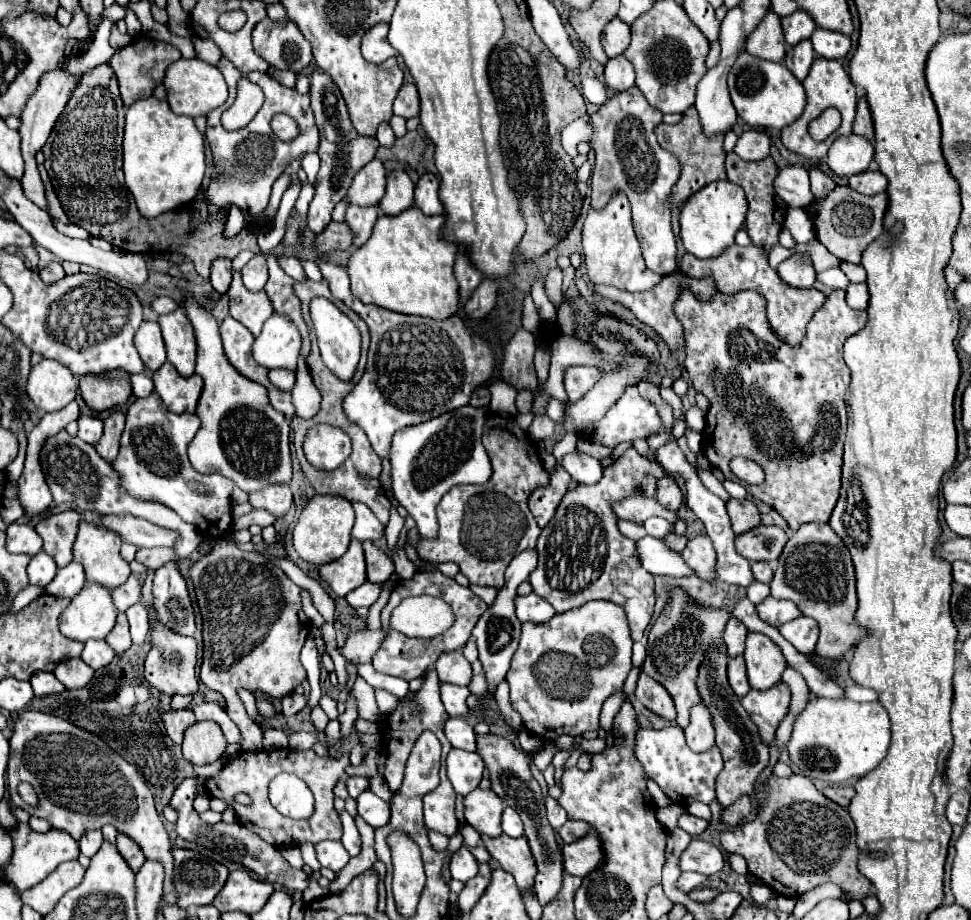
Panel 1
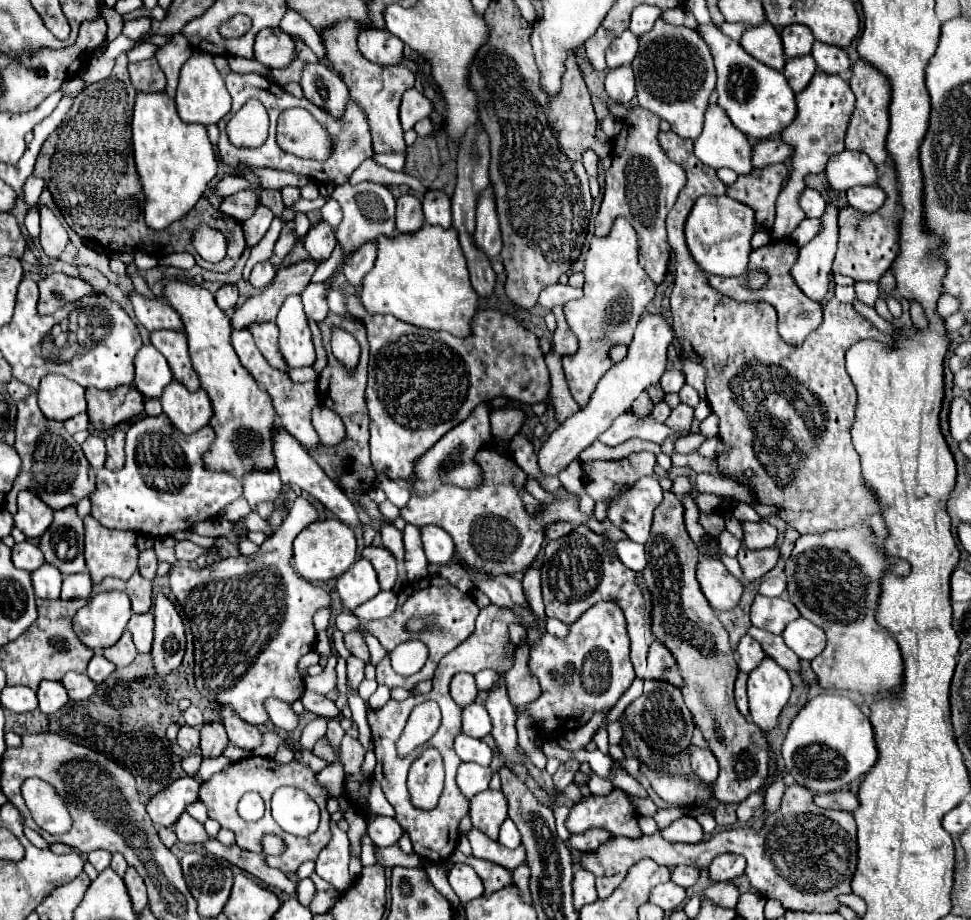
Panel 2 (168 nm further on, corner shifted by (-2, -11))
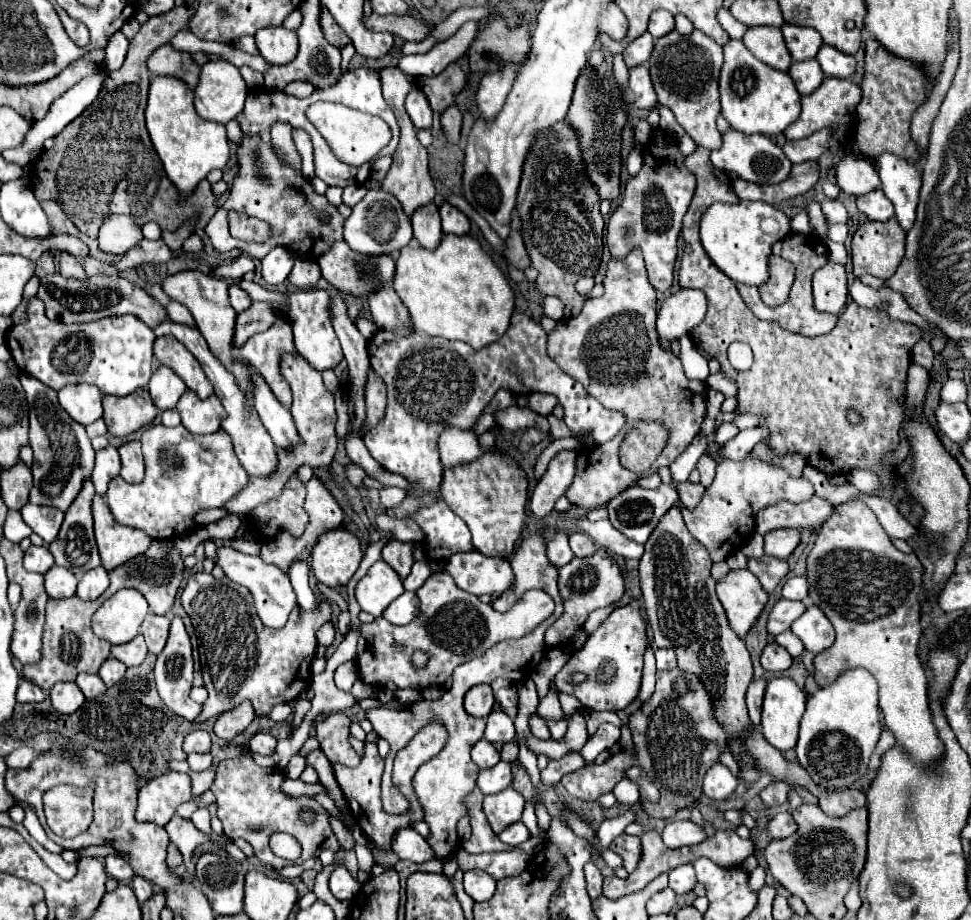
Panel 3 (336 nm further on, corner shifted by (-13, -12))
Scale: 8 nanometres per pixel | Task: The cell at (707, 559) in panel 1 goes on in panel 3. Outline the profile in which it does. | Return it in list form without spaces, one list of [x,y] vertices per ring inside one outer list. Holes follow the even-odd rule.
[[[749,569],[729,571],[729,575],[717,583],[717,597],[727,613],[731,629],[741,635],[741,639],[745,639],[757,623],[769,599],[759,579]]]

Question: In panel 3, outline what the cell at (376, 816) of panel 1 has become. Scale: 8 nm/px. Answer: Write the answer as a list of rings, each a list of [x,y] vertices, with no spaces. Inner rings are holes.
[[[413,827],[397,831],[391,847],[399,859],[409,859],[413,863],[425,863],[437,859],[437,855],[433,855],[433,849],[429,849],[429,843]]]

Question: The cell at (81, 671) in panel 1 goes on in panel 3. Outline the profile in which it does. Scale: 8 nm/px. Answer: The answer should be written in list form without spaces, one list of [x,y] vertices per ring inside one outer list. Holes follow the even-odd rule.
[[[81,673],[75,683],[79,685],[79,689],[83,691],[83,695],[87,699],[95,699],[95,697],[99,697],[99,695],[103,695],[107,691],[107,687],[105,687],[105,683],[103,683],[103,679],[99,675]]]

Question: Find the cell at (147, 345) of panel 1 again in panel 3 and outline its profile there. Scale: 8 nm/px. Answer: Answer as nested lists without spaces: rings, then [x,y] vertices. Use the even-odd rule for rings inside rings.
[[[159,367],[149,381],[149,393],[159,411],[175,409],[179,397],[185,393],[185,383],[167,367]]]

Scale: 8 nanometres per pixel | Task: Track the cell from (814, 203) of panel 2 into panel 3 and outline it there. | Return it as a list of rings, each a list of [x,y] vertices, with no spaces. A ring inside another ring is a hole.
[[[833,199],[823,201],[823,213],[825,213],[827,223],[847,223],[849,221],[849,215],[847,215],[847,209],[843,207],[843,203],[833,201]]]

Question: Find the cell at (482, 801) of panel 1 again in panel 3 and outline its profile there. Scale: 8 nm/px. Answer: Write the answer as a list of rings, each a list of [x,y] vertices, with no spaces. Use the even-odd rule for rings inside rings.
[[[507,787],[497,795],[485,795],[483,811],[493,831],[501,833],[505,827],[521,819],[523,805],[525,805],[525,799],[513,787]]]

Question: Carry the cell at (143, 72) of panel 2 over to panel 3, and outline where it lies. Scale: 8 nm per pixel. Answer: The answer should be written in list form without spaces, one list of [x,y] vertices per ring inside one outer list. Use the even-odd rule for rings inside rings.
[[[173,45],[159,47],[149,57],[147,67],[155,75],[173,75],[173,77],[179,77],[179,79],[187,81],[187,85],[191,89],[197,87],[199,71],[201,71],[201,67],[193,61],[193,55],[191,53],[177,51]]]

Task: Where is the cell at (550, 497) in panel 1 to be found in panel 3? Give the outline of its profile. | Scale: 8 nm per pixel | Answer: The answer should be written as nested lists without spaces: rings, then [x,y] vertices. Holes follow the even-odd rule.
[[[573,533],[569,535],[569,545],[573,549],[573,553],[577,557],[591,557],[593,551],[597,551],[597,547],[593,545],[593,541],[589,541],[589,537],[585,533]]]

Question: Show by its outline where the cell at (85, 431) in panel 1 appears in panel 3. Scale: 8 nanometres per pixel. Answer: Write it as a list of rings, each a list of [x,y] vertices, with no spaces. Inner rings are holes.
[[[107,447],[107,449],[97,451],[95,467],[93,467],[93,473],[91,473],[97,495],[101,495],[101,497],[105,495],[109,481],[113,477],[117,477],[119,471],[121,471],[121,459],[119,459],[119,453],[117,453],[115,447]]]

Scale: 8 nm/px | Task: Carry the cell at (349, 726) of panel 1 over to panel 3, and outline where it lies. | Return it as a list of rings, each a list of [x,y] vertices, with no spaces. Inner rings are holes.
[[[285,779],[285,785],[283,785],[285,789],[287,789],[287,793],[289,795],[315,795],[315,793],[325,793],[325,787],[321,785],[321,783],[315,783],[315,785],[307,785],[307,783],[303,783],[301,779]]]

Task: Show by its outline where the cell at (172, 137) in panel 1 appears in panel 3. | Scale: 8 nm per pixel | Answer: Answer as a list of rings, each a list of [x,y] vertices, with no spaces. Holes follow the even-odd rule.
[[[151,75],[149,103],[145,109],[147,129],[153,147],[169,175],[179,189],[181,197],[187,197],[199,181],[213,169],[223,169],[229,161],[229,143],[225,125],[201,119],[193,107],[193,89],[185,81],[169,75]]]

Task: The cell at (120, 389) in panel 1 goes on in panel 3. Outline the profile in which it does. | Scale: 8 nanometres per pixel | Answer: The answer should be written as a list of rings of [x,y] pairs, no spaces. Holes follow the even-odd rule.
[[[137,389],[133,395],[127,397],[105,395],[103,409],[105,409],[103,419],[107,423],[107,429],[111,435],[117,437],[131,435],[143,429],[145,425],[151,425],[157,415],[157,407],[153,405],[147,389]]]

